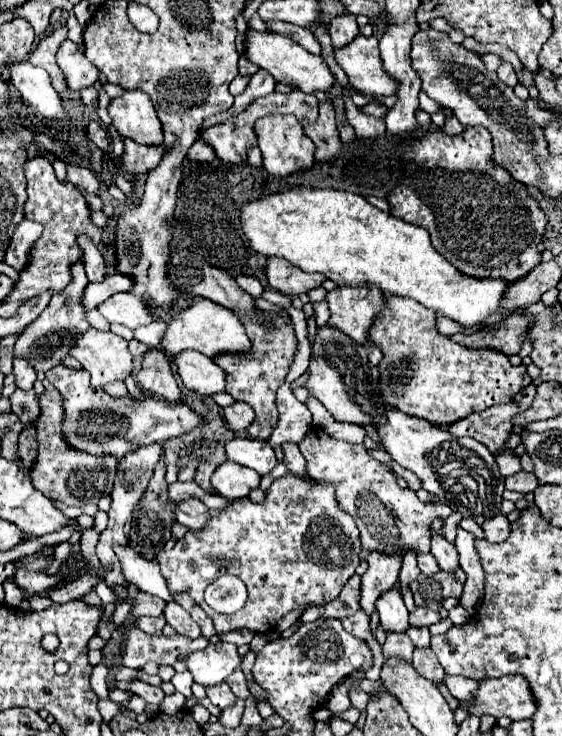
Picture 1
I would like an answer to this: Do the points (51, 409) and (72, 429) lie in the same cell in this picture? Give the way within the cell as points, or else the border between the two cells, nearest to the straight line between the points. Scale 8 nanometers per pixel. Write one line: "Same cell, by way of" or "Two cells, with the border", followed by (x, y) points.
Two cells, with the border (53, 384), (57, 390), (60, 390), (60, 395), (63, 397), (64, 420), (62, 435), (64, 443), (67, 443), (68, 447), (76, 451), (87, 453)

